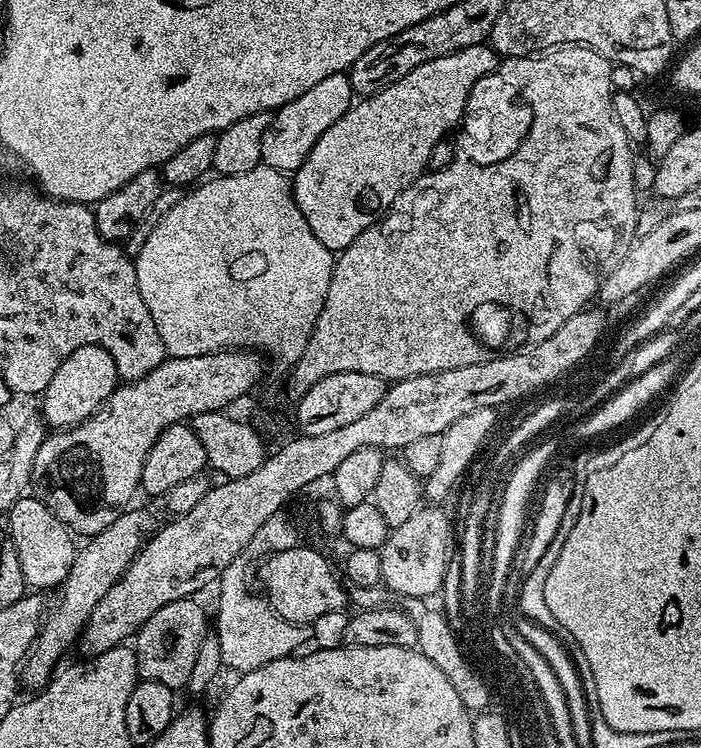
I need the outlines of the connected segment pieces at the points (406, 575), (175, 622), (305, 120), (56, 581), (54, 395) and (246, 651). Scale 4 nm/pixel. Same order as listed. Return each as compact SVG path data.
M422 506L402 526L391 529L388 534L388 541L383 548L379 549L380 561L382 562L382 584L389 593L400 596L412 596L408 598L428 598L444 588L448 579L448 567L454 564L454 553L458 548L458 536L452 533L452 524L444 512L439 512L439 507Z
M192 598L172 600L140 627L134 637L136 666L140 680L162 682L162 686L170 686L173 690L180 690L180 687L183 689L187 685L199 651L210 632L210 620L208 624L203 610L195 604L196 602Z
M343 72L330 74L330 78L322 78L318 86L310 86L306 94L298 94L294 102L286 102L281 108L275 109L270 126L262 136L262 154L260 155L263 167L273 168L285 174L294 174L306 162L310 150L342 118L349 112L354 103L352 83Z
M25 495L16 501L7 513L7 527L12 533L12 541L18 550L18 562L22 562L24 583L29 589L52 588L63 584L70 574L70 566L74 562L78 551L73 533L61 522L43 499Z
M87 344L74 350L74 354L70 354L62 366L58 366L54 378L50 378L50 386L42 394L42 415L53 429L74 428L91 418L108 401L117 386L116 359L102 346Z
M238 559L228 567L227 579L236 581L232 584L232 597L225 602L220 621L214 624L220 641L223 667L228 670L233 668L236 674L253 672L275 660L285 660L287 656L299 653L304 636L306 640L306 632L301 625L283 620L263 595L252 596L251 590L244 585L248 580L244 563L243 559Z

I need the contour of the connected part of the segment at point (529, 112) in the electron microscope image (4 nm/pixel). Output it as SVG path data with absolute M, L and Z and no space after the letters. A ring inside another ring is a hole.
M503 62L497 63L495 70L474 82L474 90L470 90L470 98L466 98L464 116L458 125L459 155L478 166L506 162L506 158L518 154L522 145L531 139L536 124L534 115L535 105L526 86L504 72Z

